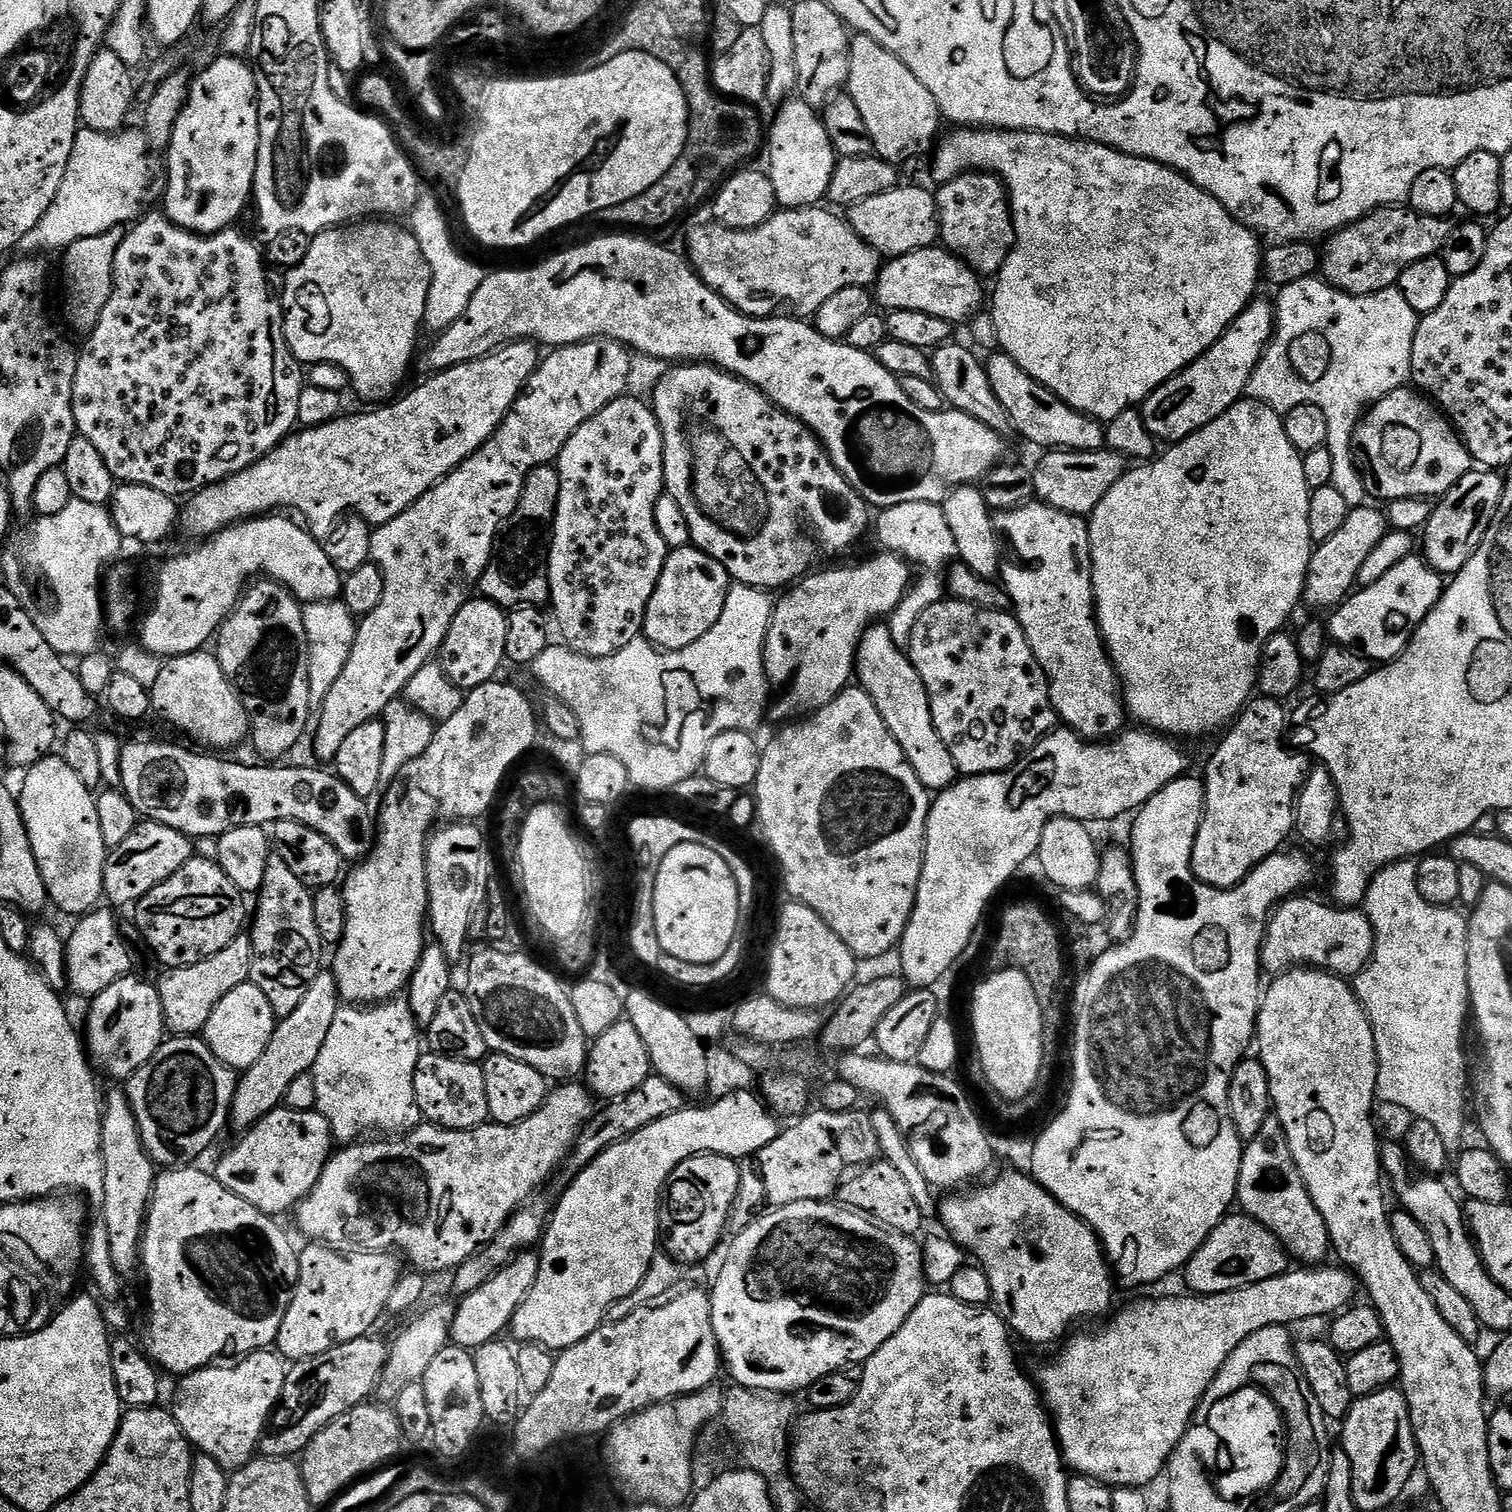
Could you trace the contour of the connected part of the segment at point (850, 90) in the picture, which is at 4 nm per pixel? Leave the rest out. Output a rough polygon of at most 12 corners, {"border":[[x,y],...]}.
{"border":[[853,35],[846,92],[875,155],[897,166],[942,125],[934,94],[874,38]]}

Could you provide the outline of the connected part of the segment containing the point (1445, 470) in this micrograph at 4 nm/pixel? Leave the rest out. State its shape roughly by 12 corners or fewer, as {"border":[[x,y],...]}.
{"border":[[1408,386],[1360,417],[1367,495],[1439,498],[1474,468],[1431,399]]}

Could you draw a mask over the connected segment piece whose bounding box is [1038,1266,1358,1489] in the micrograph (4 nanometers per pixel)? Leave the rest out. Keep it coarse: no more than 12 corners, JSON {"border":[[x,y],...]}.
{"border":[[1340,1266],[1140,1300],[1038,1388],[1065,1465],[1161,1479],[1228,1356],[1357,1299]]}

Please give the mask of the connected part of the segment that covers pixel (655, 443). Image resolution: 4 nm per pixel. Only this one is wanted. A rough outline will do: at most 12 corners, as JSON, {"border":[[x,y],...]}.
{"border":[[625,394],[562,446],[546,552],[565,645],[644,631],[669,549],[656,414]]}

